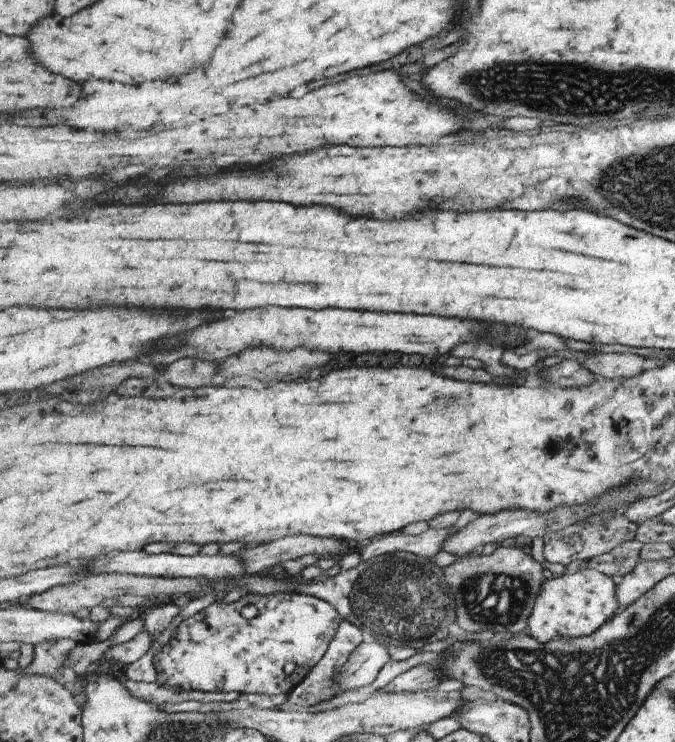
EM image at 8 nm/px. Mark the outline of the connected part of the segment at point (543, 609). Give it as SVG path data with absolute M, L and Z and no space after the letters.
M594 568L580 570L576 574L566 572L560 577L546 580L542 586L540 598L529 620L530 632L544 644L558 638L590 636L608 624L616 615L616 608L616 584L608 574Z

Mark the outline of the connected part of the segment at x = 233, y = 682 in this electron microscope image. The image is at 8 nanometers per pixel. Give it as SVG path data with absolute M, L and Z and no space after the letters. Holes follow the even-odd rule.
M280 593L270 594L270 596L262 596L262 594L249 594L248 596L244 596L242 600L237 600L235 603L228 604L219 600L209 607L206 607L203 611L199 611L187 620L181 622L178 626L179 634L177 632L176 636L172 636L169 643L155 655L153 663L159 678L157 681L161 685L173 689L180 688L181 690L186 689L187 691L206 691L211 693L230 693L234 691L242 694L268 693L276 700L282 700L289 696L291 692L294 692L294 690L298 688L298 685L302 684L302 682L308 678L308 675L312 672L312 669L324 660L324 656L328 654L330 645L336 638L343 621L343 615L339 609L335 607L335 605L330 604L327 600L318 598L318 596L306 595L304 593ZM249 604L252 604L259 609L259 614L252 619L245 618L242 615L242 609Z

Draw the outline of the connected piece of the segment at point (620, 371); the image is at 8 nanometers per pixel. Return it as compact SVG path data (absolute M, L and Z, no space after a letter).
M592 352L584 362L598 377L608 379L630 378L644 372L644 358L630 353L595 353Z

